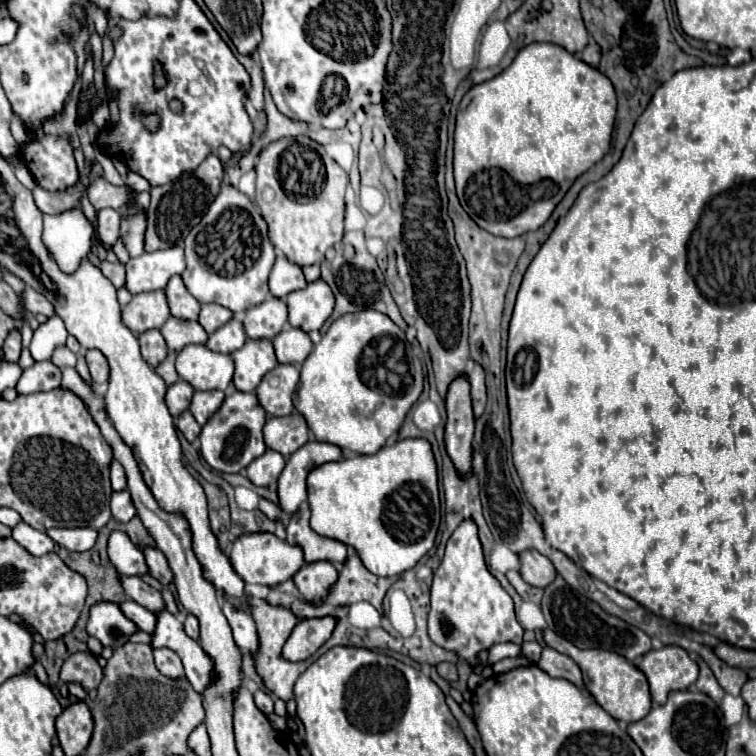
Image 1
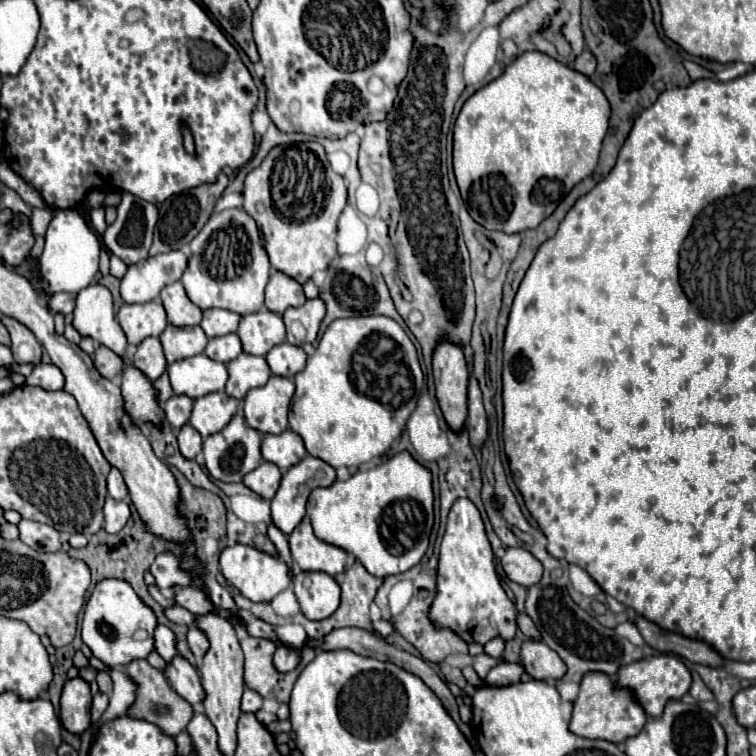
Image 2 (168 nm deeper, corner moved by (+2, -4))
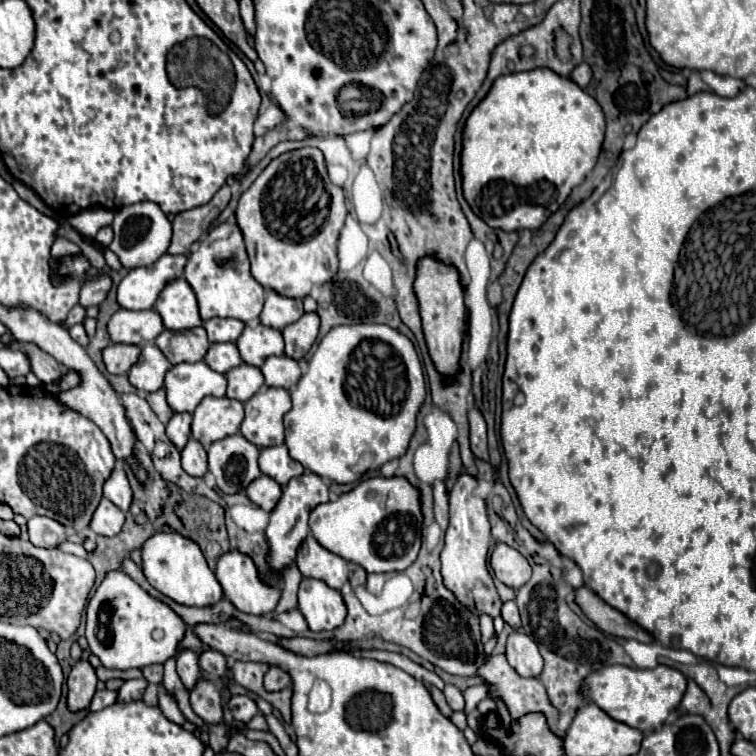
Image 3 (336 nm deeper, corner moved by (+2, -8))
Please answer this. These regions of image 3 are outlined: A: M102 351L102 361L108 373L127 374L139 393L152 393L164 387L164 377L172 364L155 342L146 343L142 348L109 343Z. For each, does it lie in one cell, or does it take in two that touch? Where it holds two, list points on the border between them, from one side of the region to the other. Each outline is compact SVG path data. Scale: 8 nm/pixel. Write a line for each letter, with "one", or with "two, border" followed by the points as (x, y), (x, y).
A: two, border (140, 348), (137, 359), (127, 371), (127, 374)

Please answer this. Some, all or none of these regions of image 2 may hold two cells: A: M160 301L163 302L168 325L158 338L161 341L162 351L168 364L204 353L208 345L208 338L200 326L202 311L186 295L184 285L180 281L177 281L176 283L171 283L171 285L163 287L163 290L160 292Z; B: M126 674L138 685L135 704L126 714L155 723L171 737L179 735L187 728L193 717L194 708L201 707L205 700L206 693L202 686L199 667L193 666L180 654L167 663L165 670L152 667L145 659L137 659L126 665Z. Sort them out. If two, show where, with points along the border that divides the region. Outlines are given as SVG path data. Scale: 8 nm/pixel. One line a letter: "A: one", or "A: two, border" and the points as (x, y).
A: two, border (168, 324), (177, 326), (199, 325)
B: two, border (164, 670), (164, 676), (170, 686), (194, 707)

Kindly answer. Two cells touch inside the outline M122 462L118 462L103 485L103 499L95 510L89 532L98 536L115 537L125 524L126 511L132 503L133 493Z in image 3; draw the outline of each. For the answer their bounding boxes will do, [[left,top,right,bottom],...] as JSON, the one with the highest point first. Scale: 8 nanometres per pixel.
[[103,461,133,512],[89,496,126,537]]

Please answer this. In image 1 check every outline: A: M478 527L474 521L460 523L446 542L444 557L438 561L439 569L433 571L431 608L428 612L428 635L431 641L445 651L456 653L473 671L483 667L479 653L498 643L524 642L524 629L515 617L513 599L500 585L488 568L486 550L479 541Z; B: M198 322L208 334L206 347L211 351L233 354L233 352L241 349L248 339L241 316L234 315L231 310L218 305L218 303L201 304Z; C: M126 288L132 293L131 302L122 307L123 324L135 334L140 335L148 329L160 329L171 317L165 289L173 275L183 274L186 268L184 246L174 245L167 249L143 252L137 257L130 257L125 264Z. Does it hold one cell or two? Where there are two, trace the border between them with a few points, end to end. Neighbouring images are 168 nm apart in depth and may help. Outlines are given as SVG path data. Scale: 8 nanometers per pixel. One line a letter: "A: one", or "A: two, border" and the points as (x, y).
A: one
B: two, border (235, 315), (221, 326), (208, 334)
C: two, border (164, 290), (148, 290), (132, 295)

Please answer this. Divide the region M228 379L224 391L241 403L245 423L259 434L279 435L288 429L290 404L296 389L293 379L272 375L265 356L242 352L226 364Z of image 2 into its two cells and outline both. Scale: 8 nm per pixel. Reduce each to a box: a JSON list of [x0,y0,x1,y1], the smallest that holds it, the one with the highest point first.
[[224,352,271,403],[242,374,295,435]]

